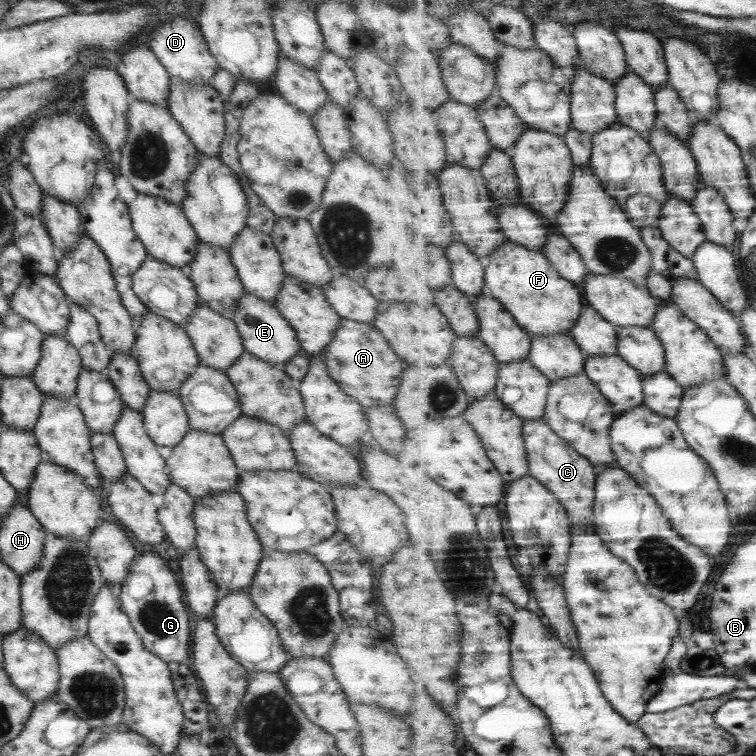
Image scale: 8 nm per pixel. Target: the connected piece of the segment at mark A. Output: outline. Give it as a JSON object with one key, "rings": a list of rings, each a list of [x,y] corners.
{"rings":[[[340,318],[334,341],[326,347],[323,357],[329,376],[364,409],[393,404],[404,363],[373,325]]]}

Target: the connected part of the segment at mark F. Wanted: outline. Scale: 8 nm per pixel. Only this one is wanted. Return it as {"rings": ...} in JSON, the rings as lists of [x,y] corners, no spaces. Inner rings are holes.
{"rings":[[[508,240],[504,246],[490,256],[485,279],[490,294],[501,300],[505,307],[509,309],[509,312],[512,312],[514,317],[517,318],[518,324],[524,327],[532,336],[572,334],[574,327],[578,325],[578,320],[582,317],[582,310],[584,310],[587,302],[584,291],[572,280],[562,276],[544,251],[528,248],[514,240]]]}

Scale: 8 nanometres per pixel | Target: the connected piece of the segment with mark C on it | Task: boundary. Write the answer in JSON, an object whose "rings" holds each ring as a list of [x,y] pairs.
{"rings":[[[543,418],[526,420],[525,439],[529,452],[530,472],[544,484],[548,485],[561,503],[568,508],[573,524],[588,524],[595,516],[597,503],[598,470],[596,465],[578,449],[570,446]]]}

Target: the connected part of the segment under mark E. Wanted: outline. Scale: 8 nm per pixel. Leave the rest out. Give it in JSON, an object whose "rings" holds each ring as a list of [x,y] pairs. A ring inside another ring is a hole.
{"rings":[[[245,293],[239,298],[239,305],[234,310],[232,320],[238,328],[244,349],[259,360],[274,364],[276,367],[283,367],[292,357],[302,352],[296,332],[273,303]]]}

